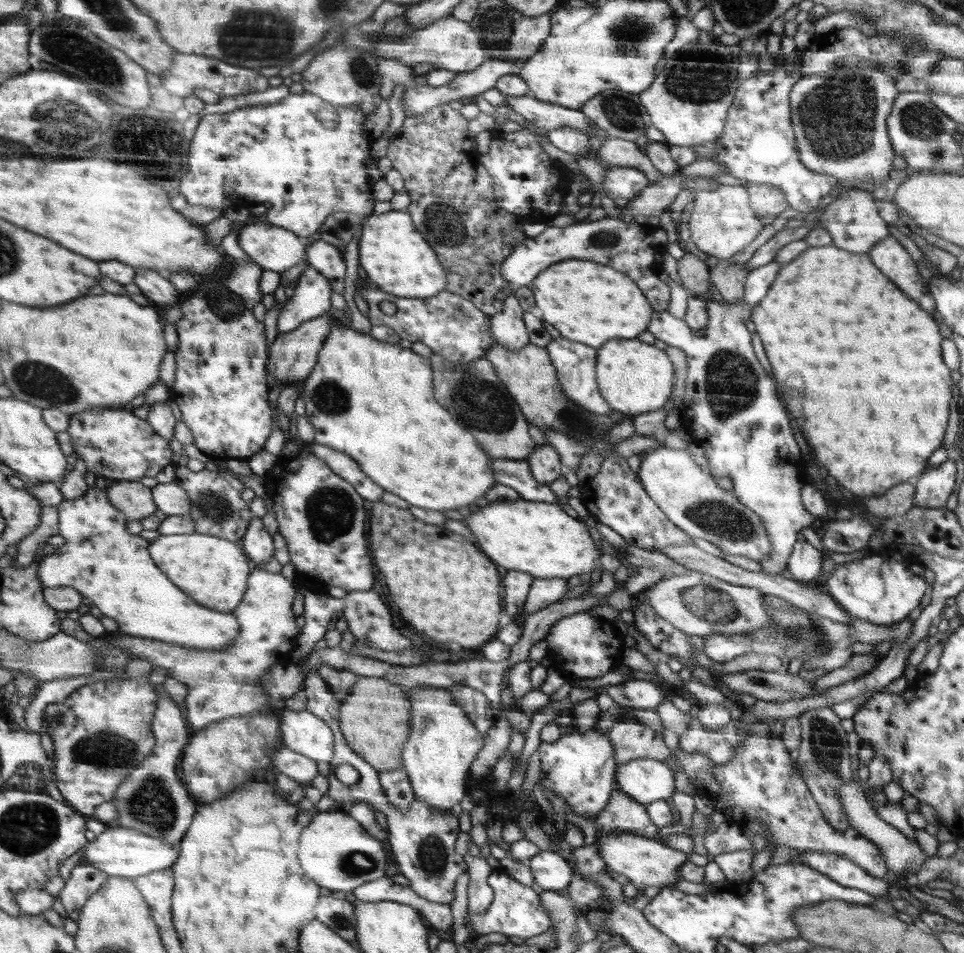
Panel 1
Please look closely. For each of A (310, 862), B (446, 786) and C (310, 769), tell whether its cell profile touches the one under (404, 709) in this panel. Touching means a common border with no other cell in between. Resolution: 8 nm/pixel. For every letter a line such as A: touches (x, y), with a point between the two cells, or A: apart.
A: apart
B: touches (409, 725)
C: apart

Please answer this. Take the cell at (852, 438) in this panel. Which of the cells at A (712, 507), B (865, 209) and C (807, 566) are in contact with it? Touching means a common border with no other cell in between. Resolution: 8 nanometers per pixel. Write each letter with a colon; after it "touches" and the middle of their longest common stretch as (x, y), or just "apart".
A: apart
B: touches (847, 250)
C: apart

